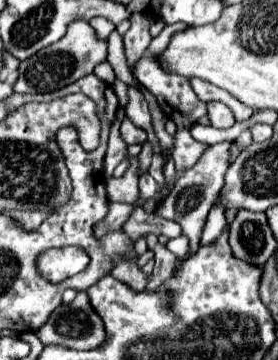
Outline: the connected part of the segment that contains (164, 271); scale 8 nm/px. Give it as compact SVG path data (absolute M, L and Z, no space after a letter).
M153 245L155 251L155 271L147 283L147 291L157 291L157 287L161 283L165 283L171 275L173 275L173 267L175 267L175 255L165 247L165 245Z

